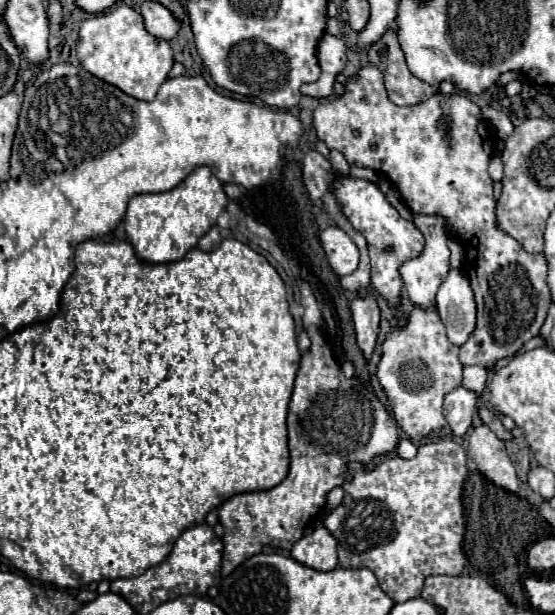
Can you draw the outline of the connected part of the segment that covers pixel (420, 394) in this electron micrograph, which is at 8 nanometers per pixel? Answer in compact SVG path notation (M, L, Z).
M414 305L404 325L392 325L380 347L380 363L376 375L388 395L394 419L412 441L420 441L422 437L428 437L430 433L446 427L442 401L446 393L460 387L462 363L458 361L458 345L448 341L446 327L440 321L436 309Z

